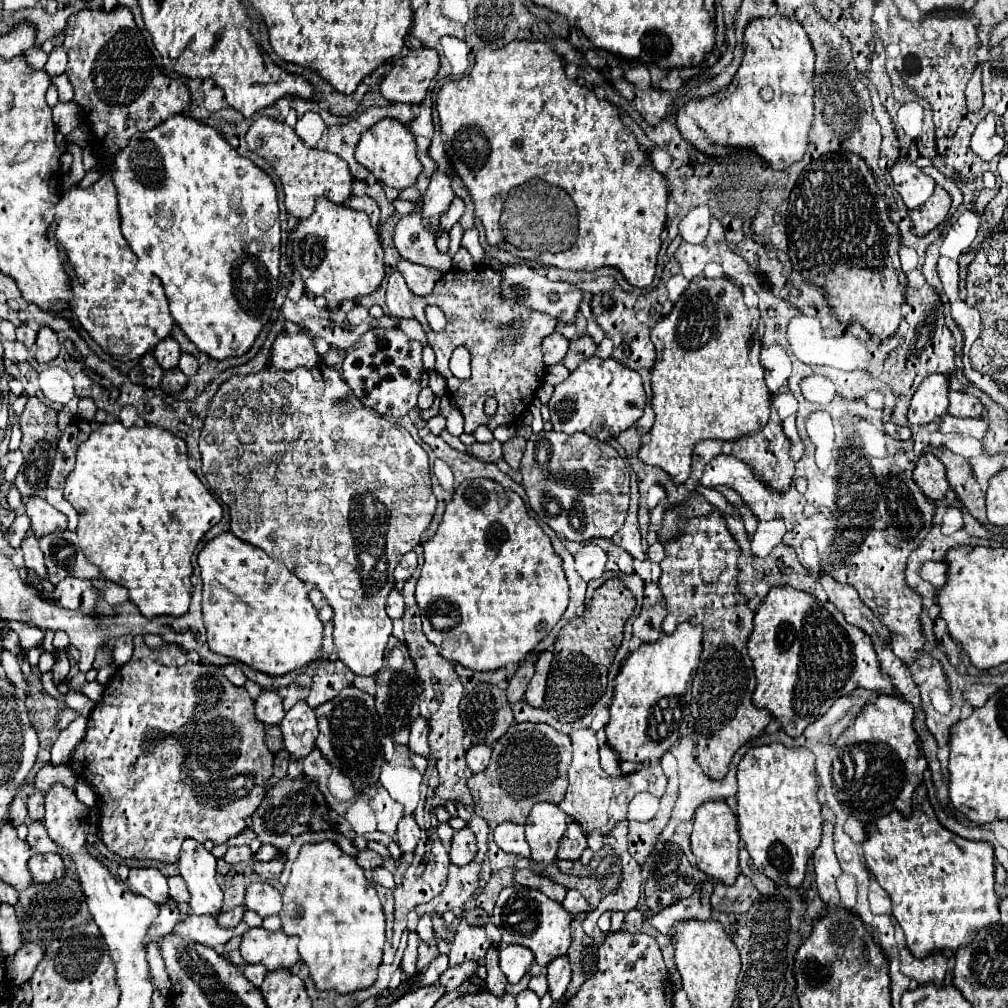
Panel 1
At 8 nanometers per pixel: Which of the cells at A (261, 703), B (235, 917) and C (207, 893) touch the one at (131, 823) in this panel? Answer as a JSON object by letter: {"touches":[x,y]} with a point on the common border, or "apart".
{"A":{"touches":[256,716]},"B":"apart","C":{"touches":[183,841]}}

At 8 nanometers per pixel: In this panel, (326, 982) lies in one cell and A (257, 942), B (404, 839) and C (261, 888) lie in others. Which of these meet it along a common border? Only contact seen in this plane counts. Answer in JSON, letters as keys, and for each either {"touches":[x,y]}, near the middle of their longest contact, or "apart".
{"A":{"touches":[297,941]},"B":"apart","C":{"touches":[282,903]}}

